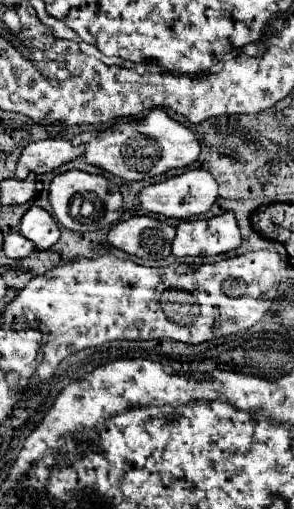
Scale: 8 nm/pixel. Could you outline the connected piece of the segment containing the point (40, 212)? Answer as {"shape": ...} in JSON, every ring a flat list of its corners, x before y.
{"shape":[[31,206,25,212,21,220,21,234,29,238,37,250,47,250,59,240,57,222,53,220,53,216,47,210,39,206]]}

